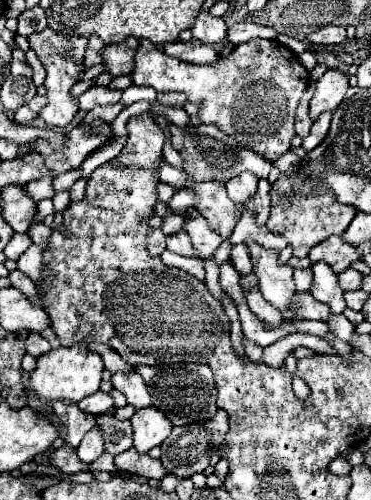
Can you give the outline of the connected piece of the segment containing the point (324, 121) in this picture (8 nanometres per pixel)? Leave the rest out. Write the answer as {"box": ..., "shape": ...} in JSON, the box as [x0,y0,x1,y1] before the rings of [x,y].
{"box":[303,111,333,151],"shape":[[[327,111],[327,113],[323,113],[323,115],[313,123],[311,133],[303,139],[303,149],[305,149],[305,151],[315,149],[315,147],[325,139],[325,135],[327,135],[327,131],[329,131],[329,125],[331,125],[331,119],[333,119],[333,113]]]}

